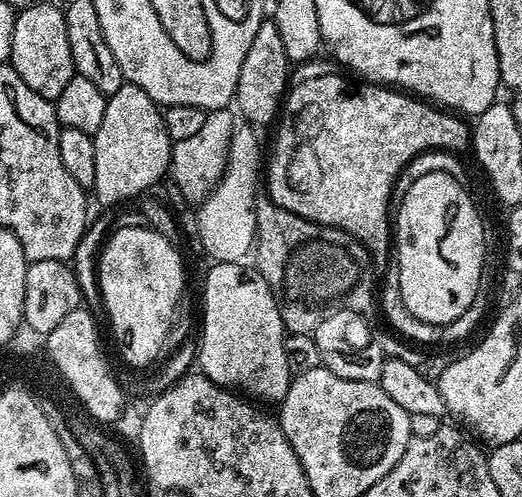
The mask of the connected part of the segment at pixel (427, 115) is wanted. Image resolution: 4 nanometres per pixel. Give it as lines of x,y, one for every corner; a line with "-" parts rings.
324,73
321,77
308,77
297,85
295,82
287,90
282,116
275,126
276,142
272,145
272,158
269,156
266,161
266,179
268,175
268,193
272,196
273,206
294,211
308,221
317,222
320,217
320,185
324,185
328,193
336,193
336,197
328,197
328,201
332,201
332,217
328,217
328,223
340,221
340,227
344,225
344,228
339,232
348,233
354,241
359,241
371,264
373,261
377,267
383,267
390,261
392,188
400,172
427,149
449,149
452,153
467,150
470,129
459,121
459,116
433,107
407,92
379,83
360,84
364,85
348,85
346,78
336,73

